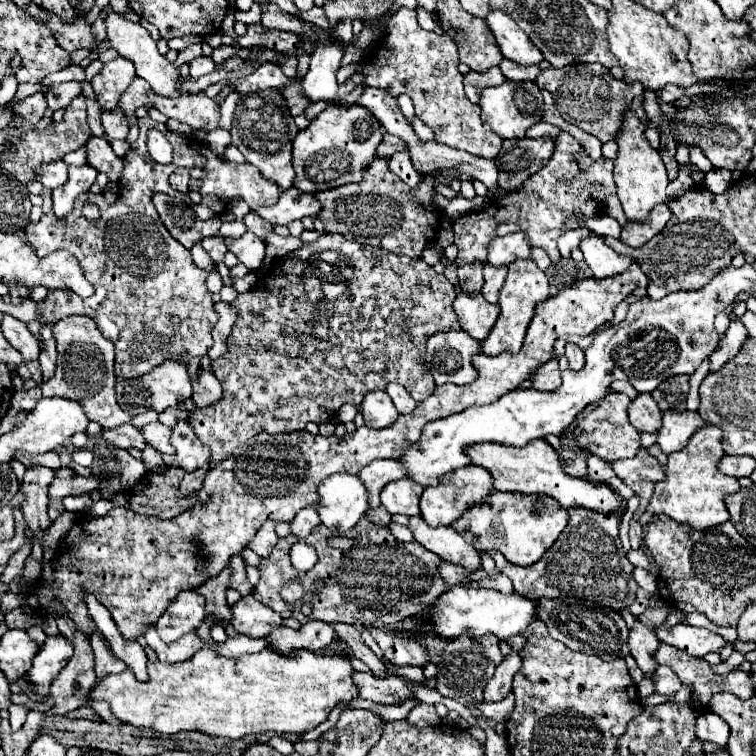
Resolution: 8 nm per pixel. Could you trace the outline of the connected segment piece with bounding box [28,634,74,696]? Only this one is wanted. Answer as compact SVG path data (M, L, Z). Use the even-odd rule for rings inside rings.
M62 634L48 636L44 646L40 648L40 652L34 656L32 670L28 672L32 690L40 696L46 696L52 680L70 662L72 654L74 654L74 646L66 636L62 636Z

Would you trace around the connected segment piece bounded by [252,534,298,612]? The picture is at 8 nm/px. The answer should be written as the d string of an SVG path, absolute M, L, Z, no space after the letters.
M294 534L278 540L278 546L272 550L272 554L262 558L260 566L258 566L260 582L252 590L252 596L258 602L274 608L276 612L286 612L286 606L280 606L280 596L278 596L280 586L284 582L298 578L292 564L290 564L290 558L288 558L288 550L296 540L298 538L294 538Z

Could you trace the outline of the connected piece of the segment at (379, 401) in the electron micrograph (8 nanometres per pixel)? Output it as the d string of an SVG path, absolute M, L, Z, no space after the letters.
M376 390L366 394L362 402L362 416L368 428L386 428L396 422L398 412L390 402L390 396L384 390Z

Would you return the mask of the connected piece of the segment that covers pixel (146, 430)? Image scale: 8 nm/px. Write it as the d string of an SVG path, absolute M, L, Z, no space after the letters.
M152 422L152 424L142 426L140 430L142 430L142 436L146 438L146 442L154 450L158 450L162 454L174 454L174 448L168 442L170 440L170 428L168 426L164 426L162 422Z

